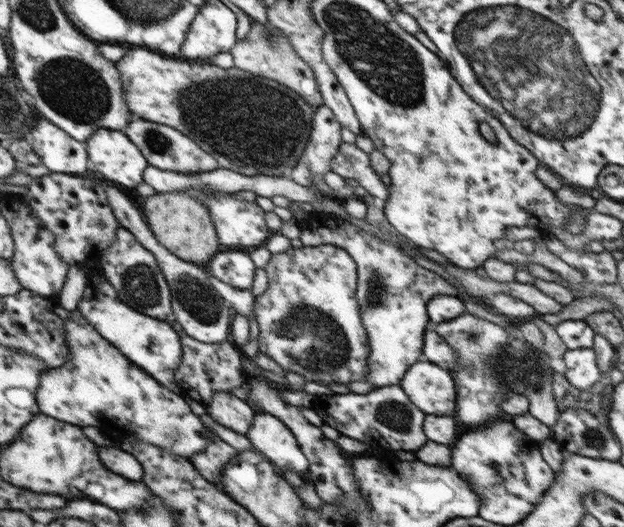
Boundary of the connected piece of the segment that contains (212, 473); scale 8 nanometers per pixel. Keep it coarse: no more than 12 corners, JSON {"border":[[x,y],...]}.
{"border":[[210,428],[211,444],[189,460],[204,479],[219,484],[223,466],[239,452]]}

